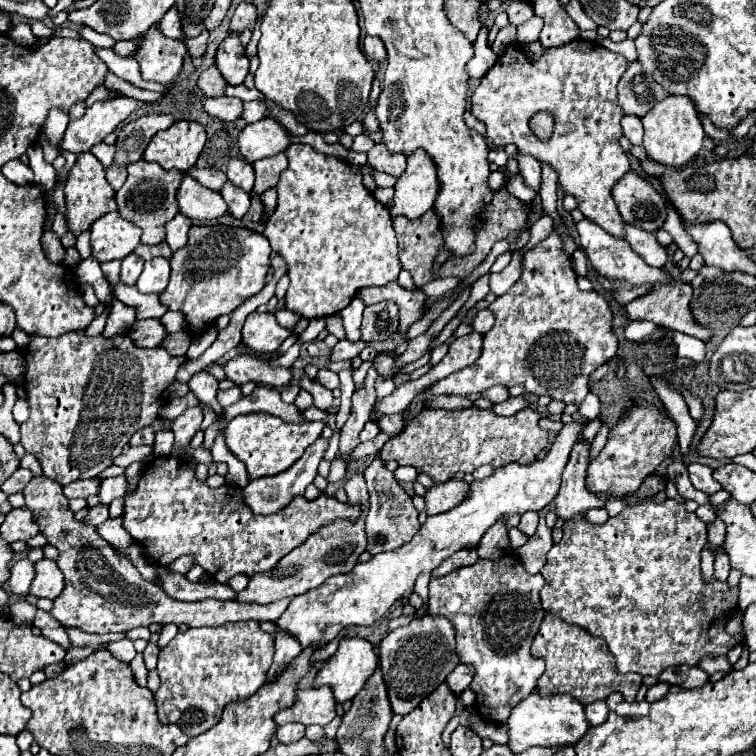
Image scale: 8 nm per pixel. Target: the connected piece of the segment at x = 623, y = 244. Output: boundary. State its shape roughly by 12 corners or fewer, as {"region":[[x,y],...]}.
{"region":[[576,223],[580,247],[610,281],[670,281],[596,223]]}

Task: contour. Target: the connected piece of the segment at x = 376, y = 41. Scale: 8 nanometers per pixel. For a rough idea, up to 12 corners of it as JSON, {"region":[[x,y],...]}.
{"region":[[366,37],[364,51],[374,61],[386,59],[380,37]]}

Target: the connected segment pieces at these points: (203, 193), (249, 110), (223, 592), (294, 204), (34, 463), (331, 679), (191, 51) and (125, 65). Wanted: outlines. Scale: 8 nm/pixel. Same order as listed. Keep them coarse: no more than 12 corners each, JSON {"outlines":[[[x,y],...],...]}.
{"outlines":[[[184,175],[180,213],[198,221],[218,219],[228,205],[218,191]],[[246,101],[242,119],[246,123],[264,117],[264,105],[260,101]],[[158,567],[160,587],[178,601],[228,601],[236,591],[218,581],[190,583]],[[292,143],[264,235],[286,309],[340,313],[396,281],[390,209]],[[25,453],[20,466],[30,469],[34,476],[42,475],[40,463]],[[342,637],[314,687],[338,703],[352,699],[376,671],[374,645]],[[200,33],[186,41],[190,57],[202,57],[208,33]],[[94,49],[106,67],[120,79],[159,93],[166,89],[140,77],[134,57],[120,57],[112,49]]]}

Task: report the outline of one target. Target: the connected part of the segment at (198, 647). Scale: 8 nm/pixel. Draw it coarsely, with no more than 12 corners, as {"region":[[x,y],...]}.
{"region":[[256,621],[178,633],[158,655],[160,721],[206,733],[266,683]]}

